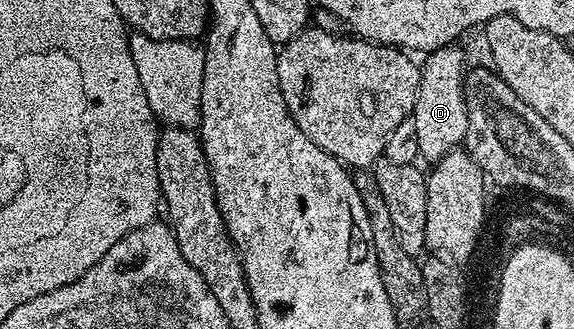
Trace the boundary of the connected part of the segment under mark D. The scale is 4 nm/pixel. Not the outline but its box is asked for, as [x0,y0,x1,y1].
[413,45,467,164]

